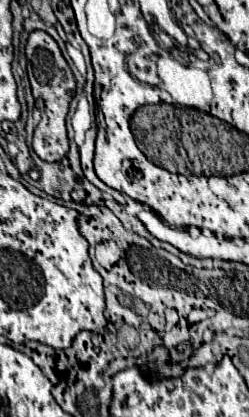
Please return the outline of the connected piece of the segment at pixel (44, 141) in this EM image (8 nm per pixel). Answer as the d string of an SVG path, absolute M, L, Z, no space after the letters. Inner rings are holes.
M32 31L26 43L26 57L28 57L28 79L32 85L32 95L36 99L36 105L42 113L42 121L38 123L34 131L34 153L48 163L62 161L68 153L68 137L66 137L66 113L70 107L70 101L74 97L76 81L72 75L72 69L68 67L66 59L60 53L58 43L44 31Z

